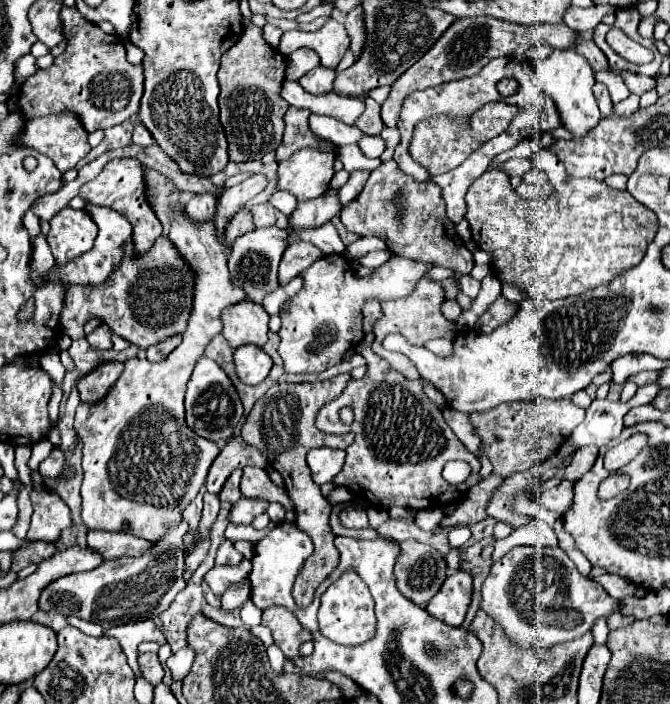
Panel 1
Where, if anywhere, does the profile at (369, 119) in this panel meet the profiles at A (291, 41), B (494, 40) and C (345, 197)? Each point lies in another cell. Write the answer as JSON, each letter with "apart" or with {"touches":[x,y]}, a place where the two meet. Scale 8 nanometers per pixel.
{"A":"apart","B":{"touches":[380,115]},"C":"apart"}

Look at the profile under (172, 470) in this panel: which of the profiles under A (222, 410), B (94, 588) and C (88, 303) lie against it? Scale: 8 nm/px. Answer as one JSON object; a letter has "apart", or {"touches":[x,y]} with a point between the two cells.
{"A":{"touches":[185,410]},"B":{"touches":[167,529]},"C":{"touches":[192,274]}}

